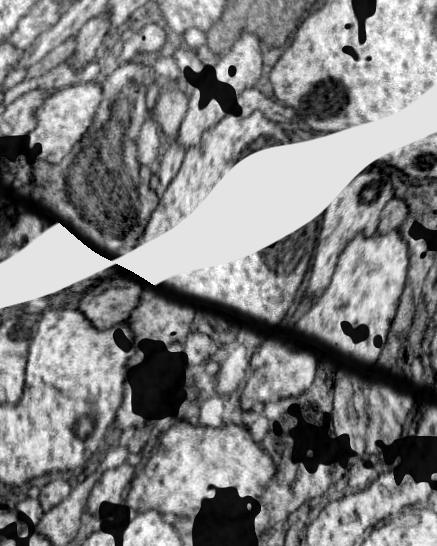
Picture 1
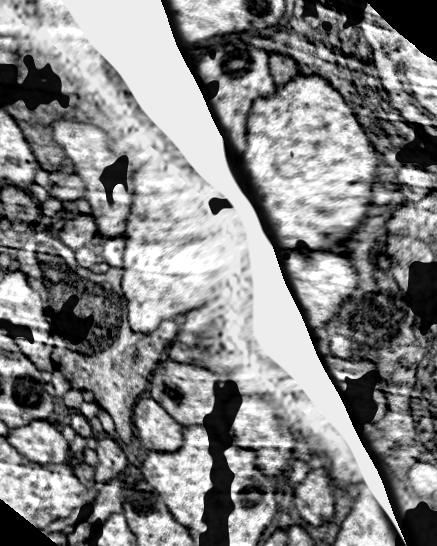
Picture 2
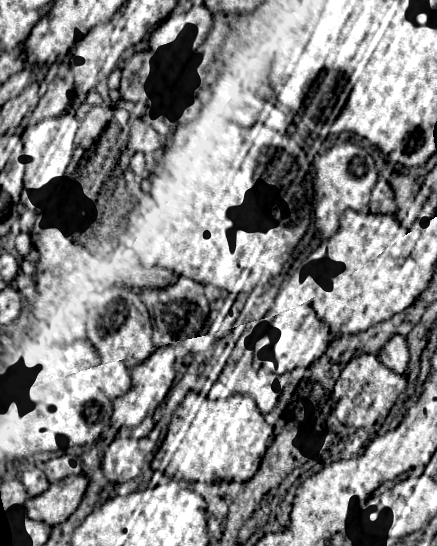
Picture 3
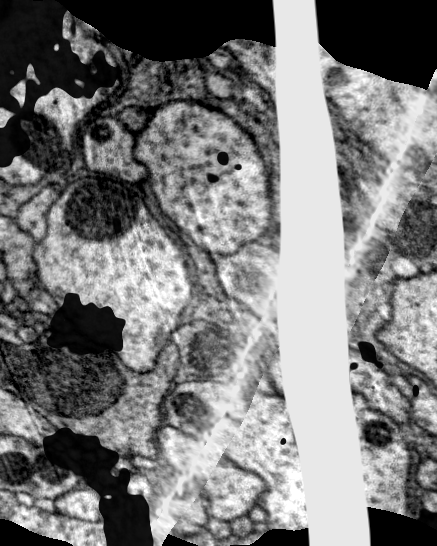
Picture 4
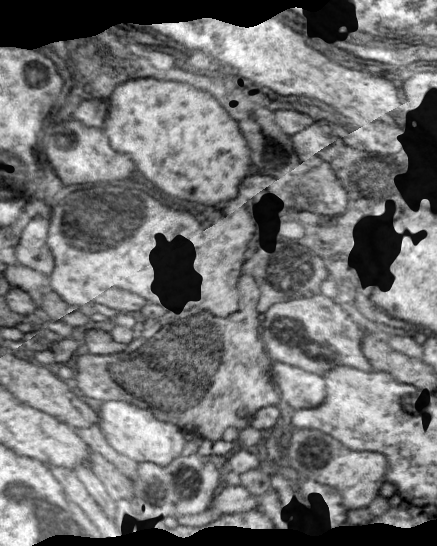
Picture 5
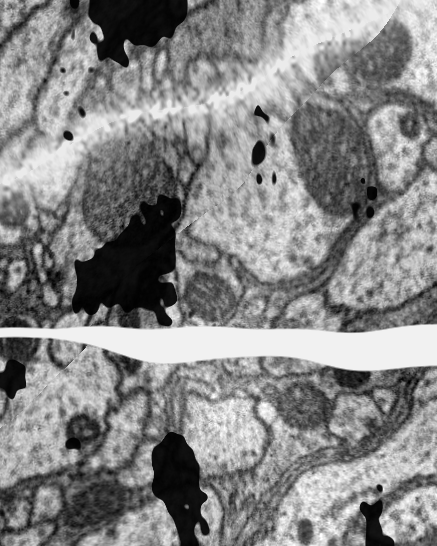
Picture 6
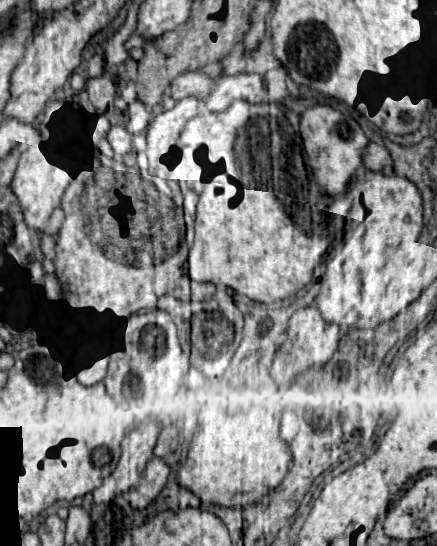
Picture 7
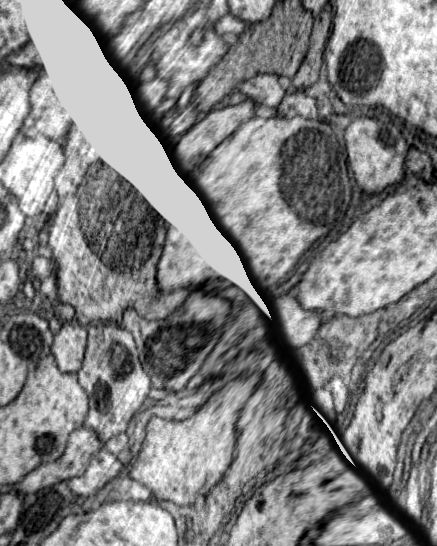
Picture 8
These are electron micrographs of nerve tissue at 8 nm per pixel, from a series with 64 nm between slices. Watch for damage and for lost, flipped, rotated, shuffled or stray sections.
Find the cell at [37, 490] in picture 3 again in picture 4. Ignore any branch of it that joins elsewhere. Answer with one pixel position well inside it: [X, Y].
[433, 502]

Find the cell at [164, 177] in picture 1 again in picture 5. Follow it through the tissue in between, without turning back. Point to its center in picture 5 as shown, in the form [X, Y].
[151, 310]

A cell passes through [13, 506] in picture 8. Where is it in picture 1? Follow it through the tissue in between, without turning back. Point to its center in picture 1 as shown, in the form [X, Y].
[52, 495]

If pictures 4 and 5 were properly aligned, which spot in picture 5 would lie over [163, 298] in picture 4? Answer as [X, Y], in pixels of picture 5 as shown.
[225, 241]

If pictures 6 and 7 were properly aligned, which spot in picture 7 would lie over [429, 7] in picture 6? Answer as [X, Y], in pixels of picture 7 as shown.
[353, 24]

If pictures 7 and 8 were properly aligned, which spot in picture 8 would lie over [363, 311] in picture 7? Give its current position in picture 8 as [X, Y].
[347, 303]

